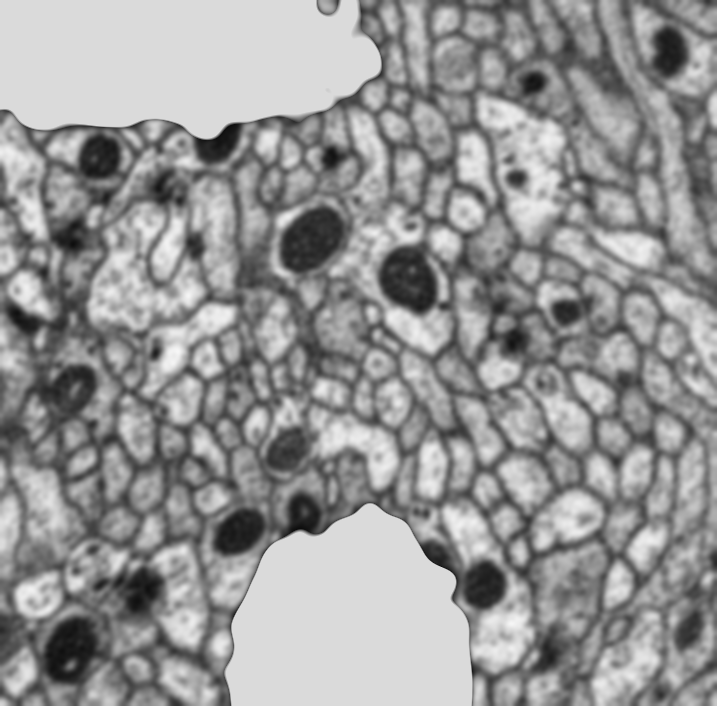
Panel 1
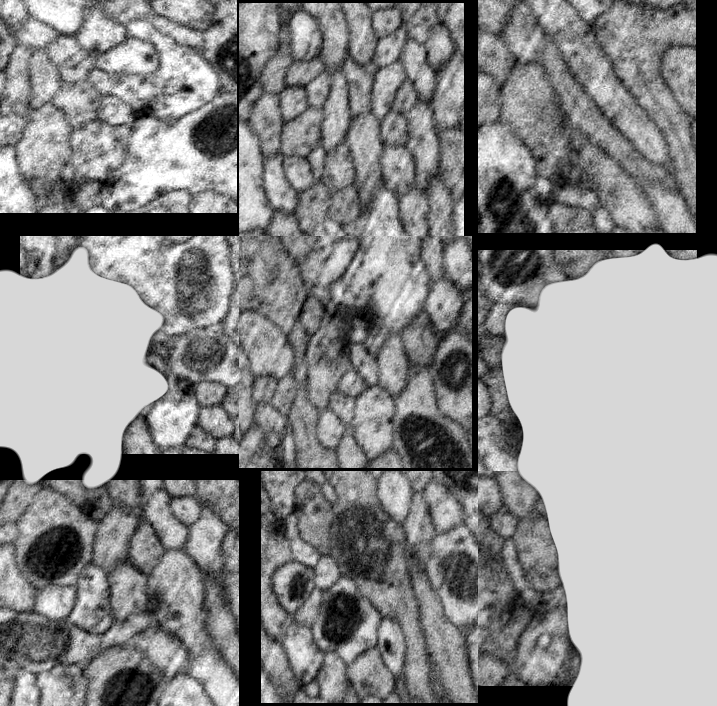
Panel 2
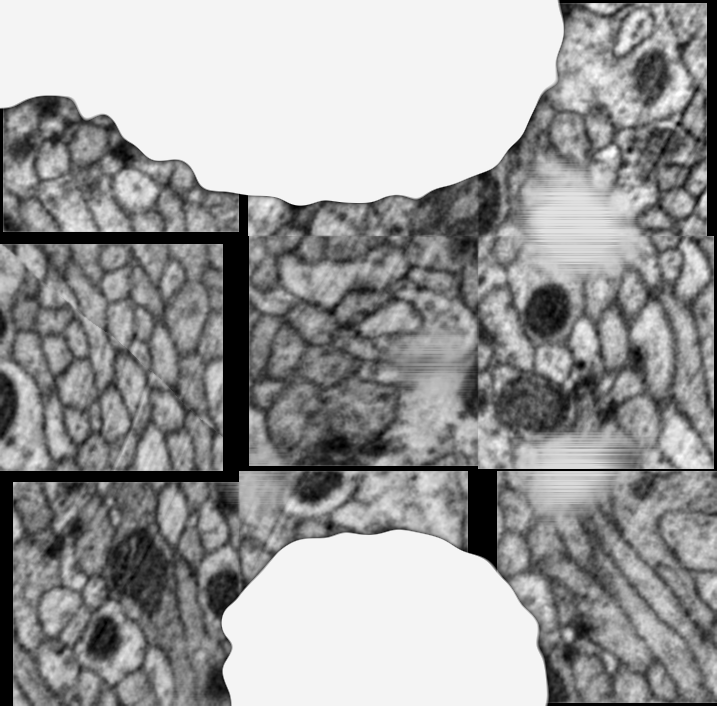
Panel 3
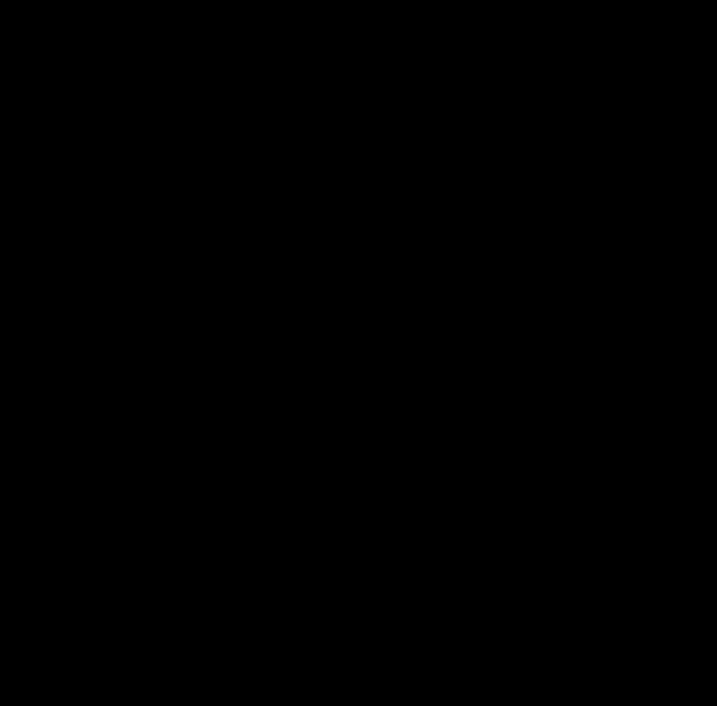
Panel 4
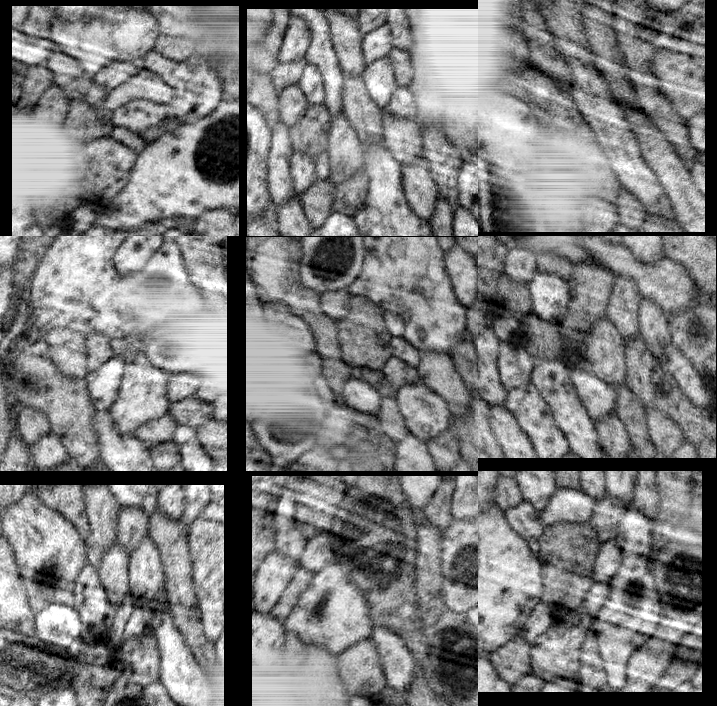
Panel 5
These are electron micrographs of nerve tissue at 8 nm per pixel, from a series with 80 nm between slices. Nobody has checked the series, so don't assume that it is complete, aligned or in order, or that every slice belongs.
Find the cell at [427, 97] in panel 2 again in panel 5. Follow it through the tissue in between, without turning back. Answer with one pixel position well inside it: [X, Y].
[401, 32]

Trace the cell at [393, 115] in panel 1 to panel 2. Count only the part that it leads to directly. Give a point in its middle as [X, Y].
[398, 171]

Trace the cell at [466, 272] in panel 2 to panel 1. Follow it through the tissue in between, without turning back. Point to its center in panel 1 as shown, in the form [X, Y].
[467, 214]

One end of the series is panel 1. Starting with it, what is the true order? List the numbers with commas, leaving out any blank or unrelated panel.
1, 5, 3, 2

